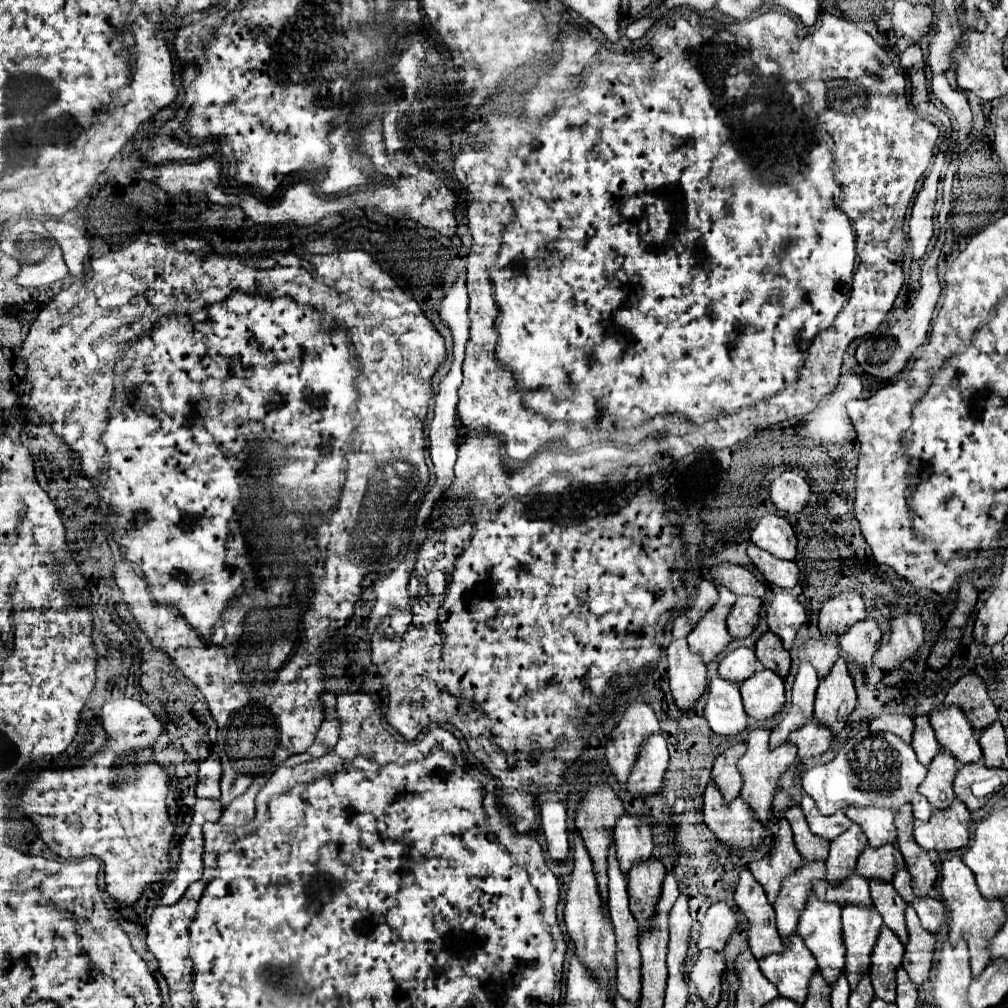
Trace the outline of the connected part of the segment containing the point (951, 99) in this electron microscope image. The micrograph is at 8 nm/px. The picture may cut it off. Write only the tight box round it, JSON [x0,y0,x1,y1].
[931,75,973,137]

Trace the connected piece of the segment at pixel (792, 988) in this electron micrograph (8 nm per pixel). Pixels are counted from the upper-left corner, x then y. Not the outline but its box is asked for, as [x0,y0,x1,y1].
[759,935,817,1005]

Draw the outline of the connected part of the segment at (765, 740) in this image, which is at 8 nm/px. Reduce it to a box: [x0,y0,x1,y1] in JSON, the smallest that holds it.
[739,729,797,825]

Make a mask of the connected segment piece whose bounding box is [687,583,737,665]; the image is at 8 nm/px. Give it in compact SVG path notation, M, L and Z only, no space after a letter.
M715 583L715 587L719 591L719 601L707 611L707 615L687 637L691 653L697 653L705 665L715 661L717 655L723 653L725 647L733 641L733 637L727 631L727 615L735 605L737 597L723 585Z

